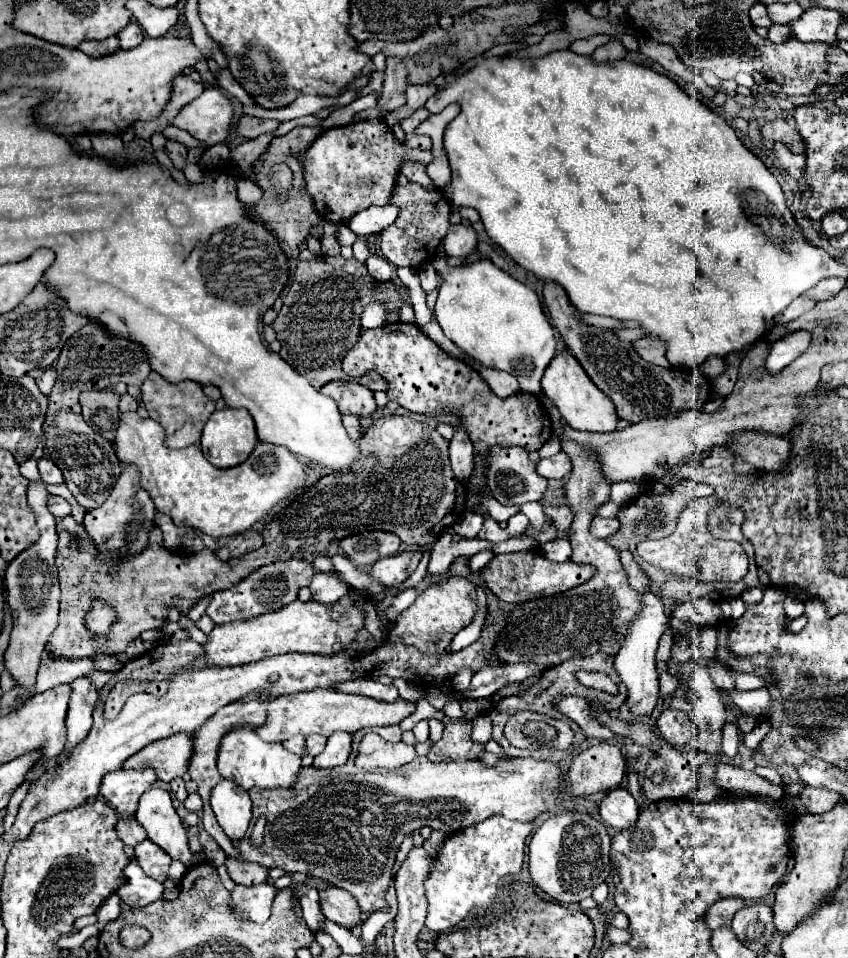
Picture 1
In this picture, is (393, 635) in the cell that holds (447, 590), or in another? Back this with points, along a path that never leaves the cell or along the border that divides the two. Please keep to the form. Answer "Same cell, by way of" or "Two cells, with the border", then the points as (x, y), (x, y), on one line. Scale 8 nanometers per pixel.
Same cell, by way of (401, 626)

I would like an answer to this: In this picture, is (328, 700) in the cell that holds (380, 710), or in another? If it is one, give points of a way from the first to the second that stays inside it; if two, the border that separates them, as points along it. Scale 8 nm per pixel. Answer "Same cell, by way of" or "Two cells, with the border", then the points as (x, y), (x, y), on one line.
Same cell, by way of (354, 701)

